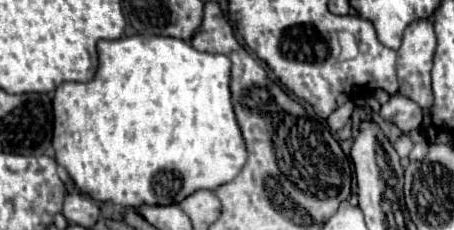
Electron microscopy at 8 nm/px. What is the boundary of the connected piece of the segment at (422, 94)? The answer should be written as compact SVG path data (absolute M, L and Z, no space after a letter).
M420 19L410 23L404 29L402 45L398 49L396 69L398 69L398 81L400 81L400 95L416 101L422 109L428 109L432 105L432 83L430 83L430 69L432 69L432 57L436 49L436 35L434 27L428 19Z

